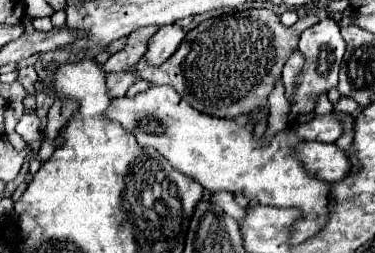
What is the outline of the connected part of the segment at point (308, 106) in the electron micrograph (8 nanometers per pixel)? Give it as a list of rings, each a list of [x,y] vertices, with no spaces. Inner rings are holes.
[[[331,17],[321,19],[317,25],[305,29],[299,39],[299,51],[305,55],[305,65],[301,73],[295,77],[295,97],[289,109],[289,123],[307,123],[315,117],[315,103],[317,95],[329,93],[333,87],[337,87],[337,75],[339,75],[339,65],[343,61],[345,53],[345,41],[339,33],[339,23],[333,21]]]

